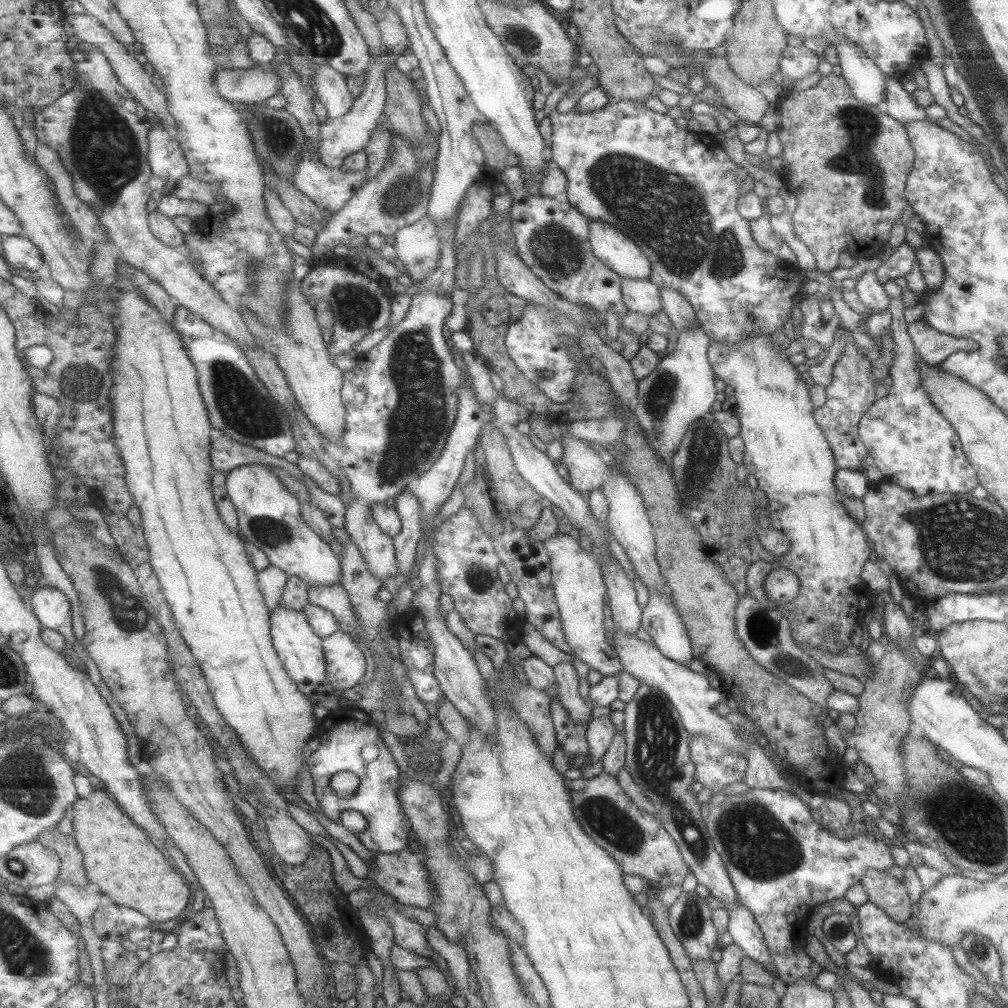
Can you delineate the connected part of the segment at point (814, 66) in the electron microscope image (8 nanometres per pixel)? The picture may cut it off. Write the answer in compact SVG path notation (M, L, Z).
M804 46L787 47L783 55L779 69L783 76L789 77L793 82L817 72L821 62L821 58Z

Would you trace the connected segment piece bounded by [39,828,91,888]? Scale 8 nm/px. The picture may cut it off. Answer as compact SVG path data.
M52 828L44 832L39 840L45 844L46 848L56 850L62 858L62 874L56 882L57 886L62 882L74 882L78 886L86 888L90 884L90 878L86 874L86 866L84 866L84 850L80 850L80 842L76 840L76 836L66 836L60 832L60 828Z

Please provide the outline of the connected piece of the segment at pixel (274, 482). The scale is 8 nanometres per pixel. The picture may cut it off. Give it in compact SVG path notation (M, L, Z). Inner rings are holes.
M260 463L241 466L229 472L227 488L237 508L240 528L250 542L268 555L271 565L286 570L291 577L303 579L312 587L336 587L343 582L343 560L334 552L332 544L307 524L300 497L274 470Z

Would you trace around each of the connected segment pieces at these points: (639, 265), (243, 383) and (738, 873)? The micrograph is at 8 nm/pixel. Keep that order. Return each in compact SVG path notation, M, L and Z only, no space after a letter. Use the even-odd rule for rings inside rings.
M591 220L591 246L597 257L608 268L628 279L648 279L651 273L651 262L647 254L632 237L606 223Z
M188 307L178 308L176 328L183 337L187 349L191 353L192 360L198 366L201 378L201 387L204 391L205 401L211 412L213 426L244 444L266 450L274 456L286 457L290 452L300 449L300 437L294 431L294 421L288 413L288 407L278 401L272 394L270 387L261 379L251 357L244 350L242 344L238 343L228 333L210 325L206 320L198 317Z
M750 789L742 794L729 795L722 804L714 806L705 818L706 828L716 850L720 853L738 901L746 905L764 934L766 946L776 966L776 974L785 983L798 979L814 981L824 968L806 953L806 940L810 936L807 922L813 909L828 900L842 898L853 884L870 868L886 871L895 865L889 846L872 833L856 834L850 839L837 838L832 831L816 823L811 807L800 801L794 793L782 789Z

